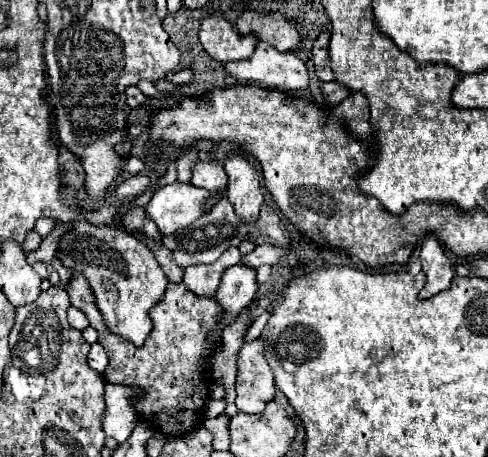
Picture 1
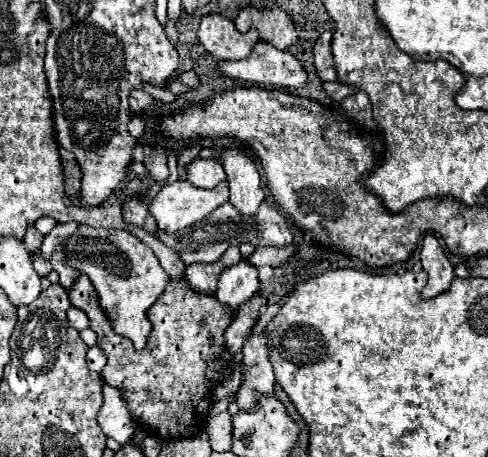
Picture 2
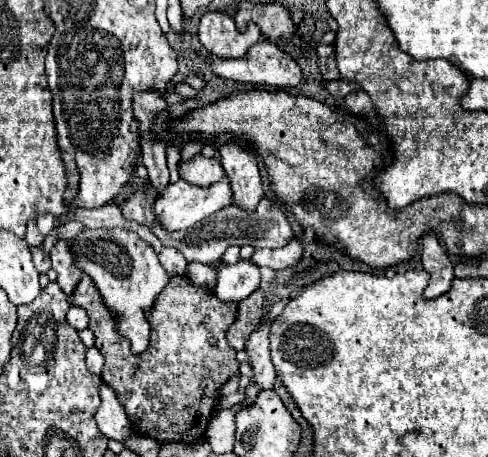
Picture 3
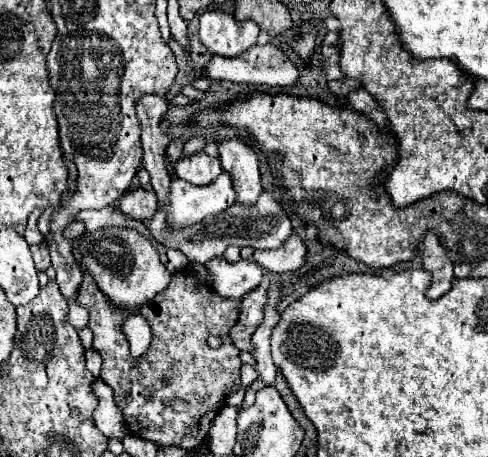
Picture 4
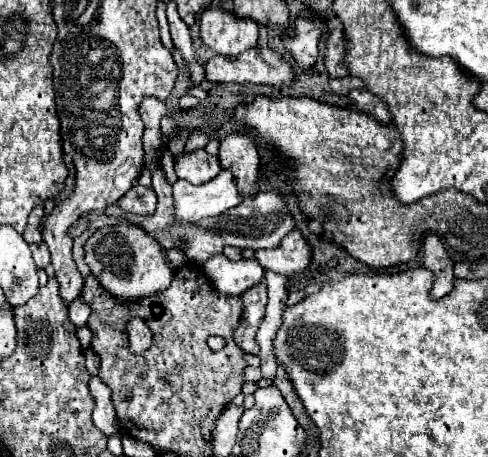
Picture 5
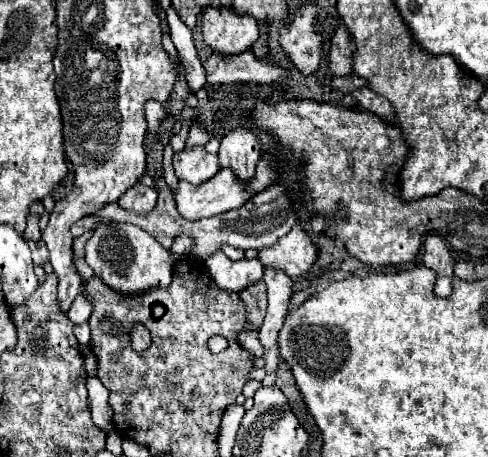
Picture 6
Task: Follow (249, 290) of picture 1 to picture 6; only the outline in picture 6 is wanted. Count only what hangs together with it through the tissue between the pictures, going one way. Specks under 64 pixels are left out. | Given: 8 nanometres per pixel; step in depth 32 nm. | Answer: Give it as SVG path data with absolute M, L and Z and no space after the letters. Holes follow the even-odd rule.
M216 252L214 256L210 256L204 262L204 268L220 290L236 292L236 294L256 284L258 280L262 280L262 272L264 272L264 266L260 264L258 258L252 258L252 260L242 258L234 262L222 252Z

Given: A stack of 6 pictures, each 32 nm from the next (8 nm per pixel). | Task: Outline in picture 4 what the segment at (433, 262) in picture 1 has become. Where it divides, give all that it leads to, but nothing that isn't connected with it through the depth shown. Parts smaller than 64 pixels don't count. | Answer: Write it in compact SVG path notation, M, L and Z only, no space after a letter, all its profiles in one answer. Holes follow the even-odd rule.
M426 234L424 238L424 250L422 250L422 266L432 274L432 284L426 290L426 296L436 300L444 296L452 288L452 262L442 248L438 236Z

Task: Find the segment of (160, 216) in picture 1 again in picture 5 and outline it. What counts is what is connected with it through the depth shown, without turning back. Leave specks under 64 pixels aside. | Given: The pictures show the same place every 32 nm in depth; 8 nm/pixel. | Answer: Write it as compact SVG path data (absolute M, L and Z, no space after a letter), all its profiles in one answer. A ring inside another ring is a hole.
M222 170L208 184L188 184L186 180L176 180L172 184L174 198L174 220L176 222L200 222L208 216L218 216L228 208L242 202L234 178L228 170Z

